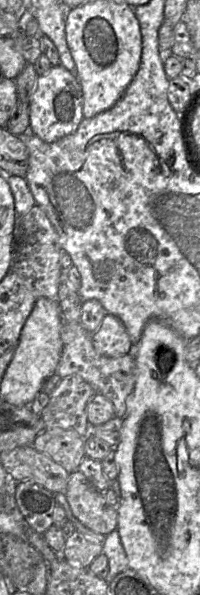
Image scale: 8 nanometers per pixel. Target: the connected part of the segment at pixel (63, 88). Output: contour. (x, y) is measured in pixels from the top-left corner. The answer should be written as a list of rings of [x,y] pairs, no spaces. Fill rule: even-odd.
[[[58,65],[38,76],[29,104],[29,131],[46,143],[53,143],[76,132],[82,120],[82,91],[76,73]]]

